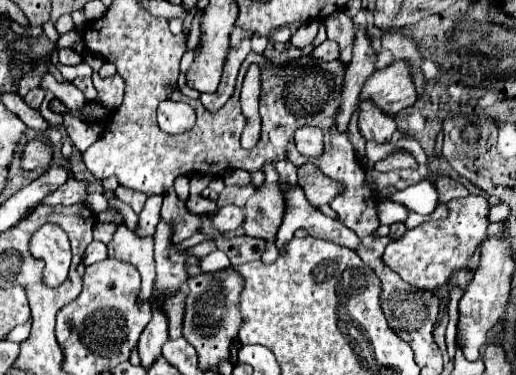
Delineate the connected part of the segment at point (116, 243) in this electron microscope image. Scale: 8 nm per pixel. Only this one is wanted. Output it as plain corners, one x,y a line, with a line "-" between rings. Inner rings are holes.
127,225
117,227
113,239
107,245
109,255
121,261
129,261
141,273
141,293
139,301
147,301
151,297
151,289
155,283
155,259
153,259
153,237
139,237

